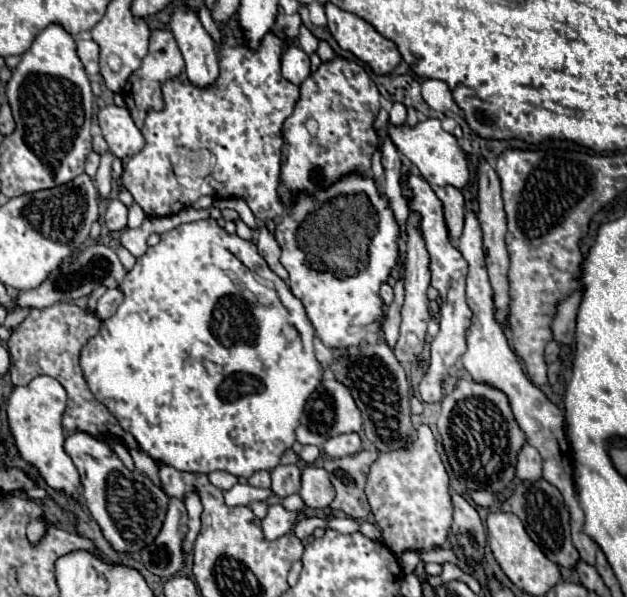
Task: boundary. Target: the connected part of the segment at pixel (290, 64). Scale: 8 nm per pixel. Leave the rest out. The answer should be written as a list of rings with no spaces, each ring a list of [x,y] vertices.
[[[298,45],[288,47],[282,55],[282,75],[294,85],[300,85],[310,75],[310,59]]]

